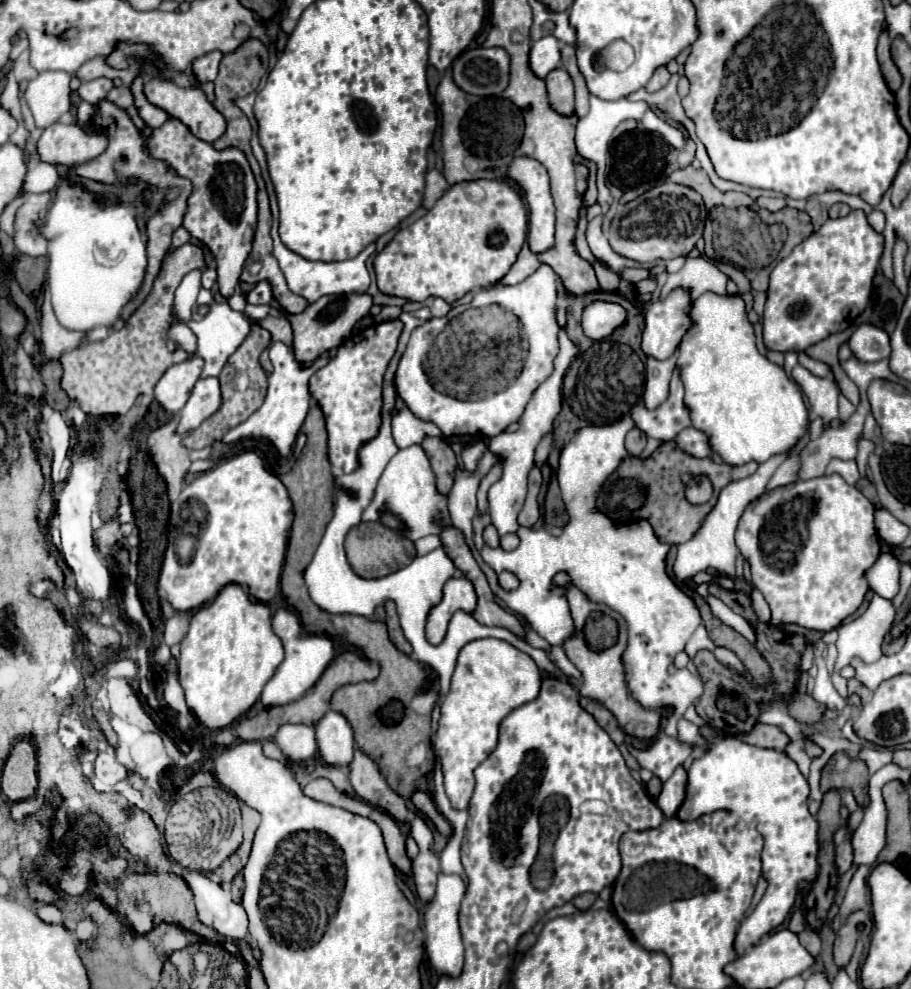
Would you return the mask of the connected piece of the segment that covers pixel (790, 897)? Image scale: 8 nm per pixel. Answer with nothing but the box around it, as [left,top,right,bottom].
[678,737,818,953]

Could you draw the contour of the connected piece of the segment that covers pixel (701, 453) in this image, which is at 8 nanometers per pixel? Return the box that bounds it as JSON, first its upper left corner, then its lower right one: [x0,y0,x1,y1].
[676,427,712,457]

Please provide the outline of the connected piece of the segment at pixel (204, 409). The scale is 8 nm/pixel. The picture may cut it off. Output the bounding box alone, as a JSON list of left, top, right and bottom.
[176,377,222,435]

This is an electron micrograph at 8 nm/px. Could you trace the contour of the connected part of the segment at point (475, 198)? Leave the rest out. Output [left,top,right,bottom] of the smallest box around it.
[376,181,528,303]

